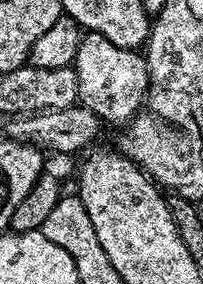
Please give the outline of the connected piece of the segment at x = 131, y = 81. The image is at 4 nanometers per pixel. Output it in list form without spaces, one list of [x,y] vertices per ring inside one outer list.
[[[89,31],[80,36],[74,66],[78,77],[79,102],[89,107],[105,124],[127,124],[132,116],[141,110],[148,93],[148,61],[139,50],[127,51],[106,41],[106,37],[102,37],[102,33]]]

